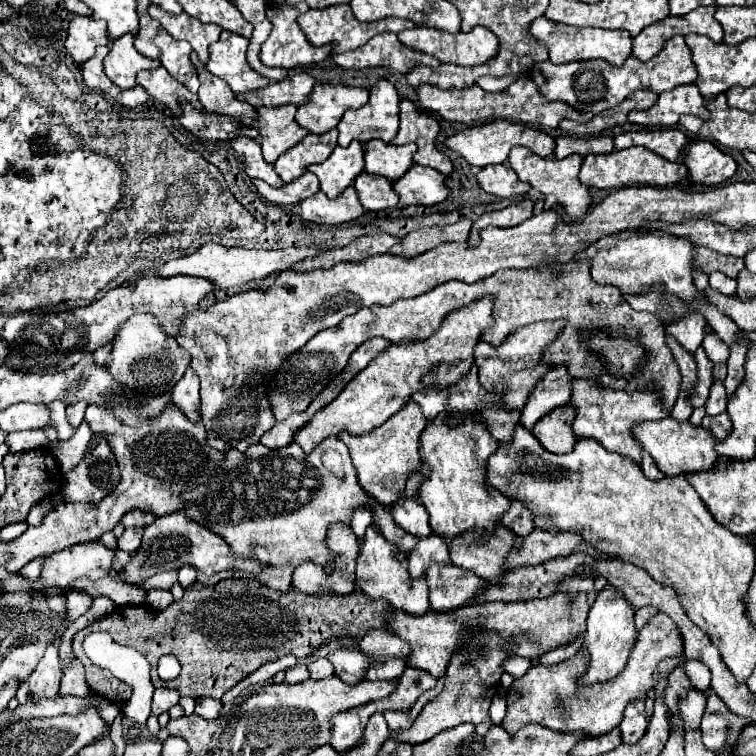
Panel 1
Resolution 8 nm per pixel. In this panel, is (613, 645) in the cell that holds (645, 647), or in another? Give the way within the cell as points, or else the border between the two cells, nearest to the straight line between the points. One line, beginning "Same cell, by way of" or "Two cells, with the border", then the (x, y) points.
Two cells, with the border (583, 650), (590, 655), (590, 663), (586, 673), (579, 681), (582, 684), (590, 685), (613, 680), (626, 667), (630, 654), (636, 645), (639, 629)

